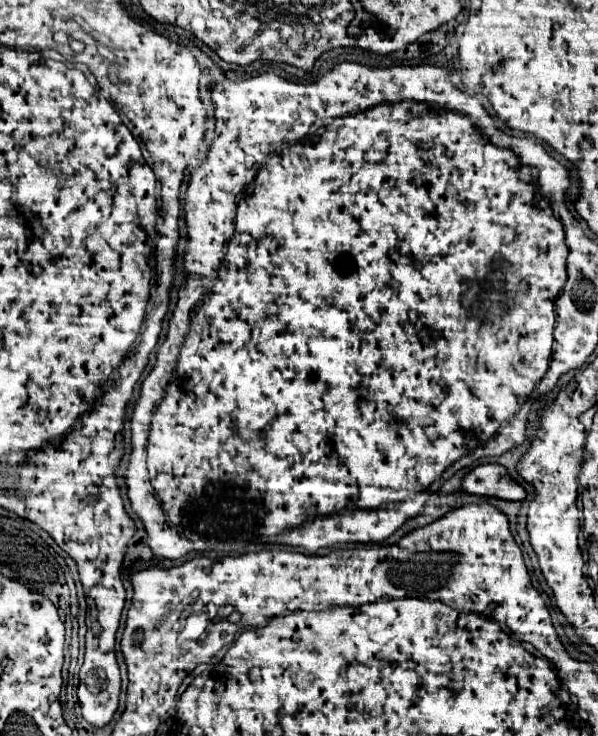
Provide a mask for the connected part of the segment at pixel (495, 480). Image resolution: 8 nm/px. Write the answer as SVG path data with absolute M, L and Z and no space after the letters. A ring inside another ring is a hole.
M488 463L488 465L480 465L472 469L464 477L462 489L466 493L500 497L500 499L510 499L510 501L526 499L526 489L508 475L506 467L498 463Z

